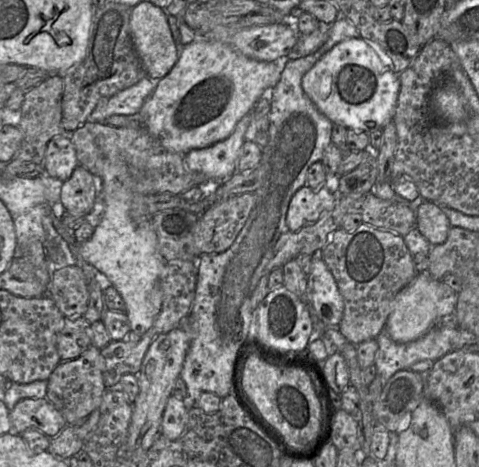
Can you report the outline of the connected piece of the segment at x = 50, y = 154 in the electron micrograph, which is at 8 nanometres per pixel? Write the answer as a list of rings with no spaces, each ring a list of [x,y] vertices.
[[[69,134],[53,137],[48,142],[43,167],[49,176],[64,182],[78,165],[76,149]]]

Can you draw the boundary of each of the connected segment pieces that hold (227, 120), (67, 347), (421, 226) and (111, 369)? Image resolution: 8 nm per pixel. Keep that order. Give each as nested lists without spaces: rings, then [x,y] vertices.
[[[197,37],[181,49],[170,72],[155,81],[152,94],[137,115],[112,115],[105,124],[123,127],[139,122],[165,149],[182,155],[193,149],[207,148],[229,137],[238,121],[250,113],[259,99],[278,83],[284,65],[281,61],[251,59],[227,44]]]
[[[82,316],[65,318],[56,335],[56,348],[61,361],[79,357],[91,346],[90,323]]]
[[[424,200],[416,210],[416,227],[432,245],[437,245],[446,240],[451,224],[437,204]]]
[[[152,329],[143,334],[130,331],[126,338],[110,341],[100,353],[103,358],[103,381],[106,388],[118,387],[122,375],[137,374],[143,358],[157,336]]]

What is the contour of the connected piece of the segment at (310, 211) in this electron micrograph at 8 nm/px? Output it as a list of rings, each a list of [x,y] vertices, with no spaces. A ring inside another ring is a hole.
[[[323,184],[318,189],[304,185],[293,195],[287,215],[286,225],[296,232],[315,224],[320,217],[332,210],[336,202],[335,194]]]

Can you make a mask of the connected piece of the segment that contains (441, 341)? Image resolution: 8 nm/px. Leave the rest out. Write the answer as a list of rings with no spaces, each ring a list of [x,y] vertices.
[[[435,327],[419,339],[406,343],[398,343],[390,338],[386,330],[383,330],[377,337],[379,347],[374,361],[377,374],[388,380],[396,372],[408,369],[417,362],[438,360],[445,354],[453,351],[452,339],[458,334],[458,331],[459,327]]]

